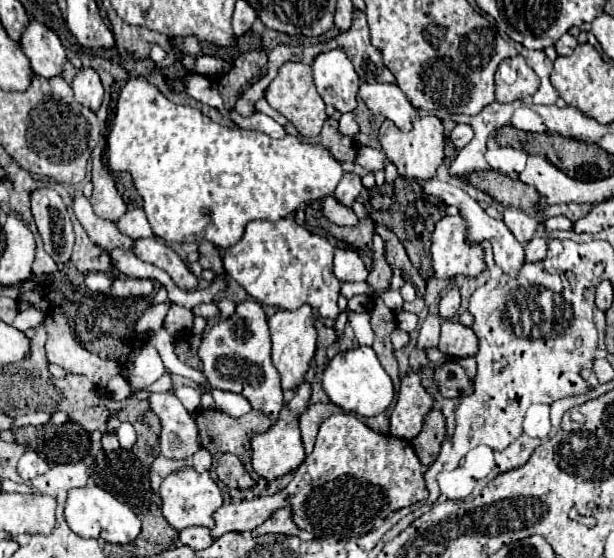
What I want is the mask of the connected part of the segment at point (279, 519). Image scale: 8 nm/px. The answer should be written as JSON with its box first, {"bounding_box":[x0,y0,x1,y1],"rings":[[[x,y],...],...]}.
{"bounding_box":[253,507,299,535],"rings":[[[283,507],[277,509],[263,525],[259,525],[257,529],[253,529],[253,535],[265,535],[265,533],[281,533],[281,535],[299,535],[299,527],[293,521],[293,513],[291,509]]]}

